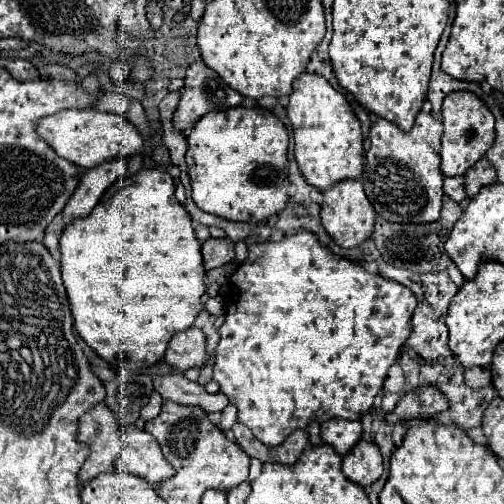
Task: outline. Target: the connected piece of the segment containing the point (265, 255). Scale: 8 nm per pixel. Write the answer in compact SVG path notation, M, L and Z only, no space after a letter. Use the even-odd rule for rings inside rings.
M298 232L294 236L284 236L280 242L260 242L260 244L252 244L248 248L248 258L240 264L240 268L232 274L230 278L232 284L232 292L226 300L226 322L222 324L220 332L220 342L214 350L214 380L220 384L220 392L224 392L230 400L230 404L234 404L238 408L238 422L246 424L252 434L266 446L278 446L284 442L284 438L298 430L298 428L306 428L310 422L326 422L330 418L346 418L346 420L360 420L366 412L372 410L374 398L380 394L388 368L392 364L396 364L402 346L406 344L408 336L410 336L410 316L416 308L416 300L414 294L394 282L394 280L386 280L380 274L370 274L366 272L360 264L354 264L346 258L340 258L336 254L332 254L330 250L326 250L318 238L312 232Z

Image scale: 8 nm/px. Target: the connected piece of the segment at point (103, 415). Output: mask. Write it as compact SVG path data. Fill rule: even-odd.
M98 402L98 406L82 414L76 438L90 448L90 454L78 472L80 482L86 484L98 474L114 470L114 458L118 458L124 446L122 424L104 402Z

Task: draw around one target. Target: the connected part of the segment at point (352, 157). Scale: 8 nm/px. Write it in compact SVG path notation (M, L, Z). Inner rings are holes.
M302 74L294 82L294 92L288 104L288 118L294 130L294 156L306 182L320 192L336 182L358 178L364 168L364 138L360 122L354 116L346 98L334 90L324 76Z

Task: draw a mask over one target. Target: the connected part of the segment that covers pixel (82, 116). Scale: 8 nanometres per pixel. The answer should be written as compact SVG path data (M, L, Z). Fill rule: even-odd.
M62 110L40 120L38 132L56 150L56 154L84 170L96 168L116 158L130 158L138 154L144 144L140 132L126 116L100 110Z

